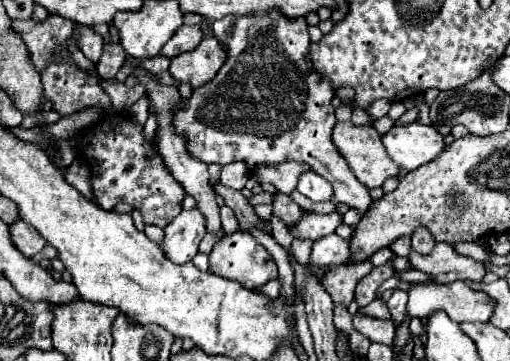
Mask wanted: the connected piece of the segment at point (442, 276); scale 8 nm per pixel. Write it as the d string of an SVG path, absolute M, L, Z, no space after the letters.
M438 243L428 255L410 251L408 261L412 269L430 275L436 283L452 283L456 279L482 281L486 273L482 263L456 253L448 243Z

